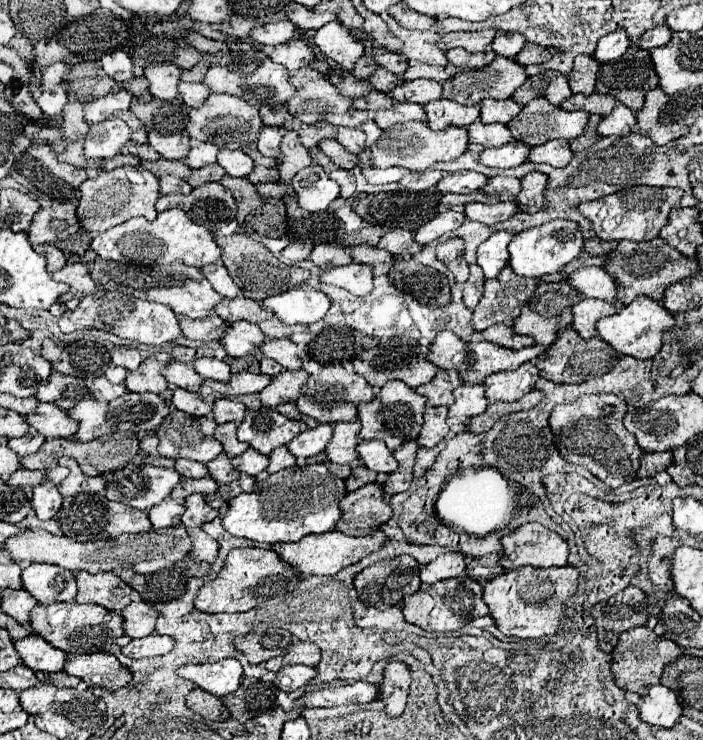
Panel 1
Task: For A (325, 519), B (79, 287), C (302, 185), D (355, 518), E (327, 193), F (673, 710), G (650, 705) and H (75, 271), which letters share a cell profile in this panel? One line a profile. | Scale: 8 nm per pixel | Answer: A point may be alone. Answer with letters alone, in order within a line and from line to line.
A
B H
C E
D
F G

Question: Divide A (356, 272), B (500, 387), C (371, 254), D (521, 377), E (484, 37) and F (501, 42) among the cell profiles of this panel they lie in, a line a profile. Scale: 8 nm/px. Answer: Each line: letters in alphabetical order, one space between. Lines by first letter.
A
B D
C
E
F

